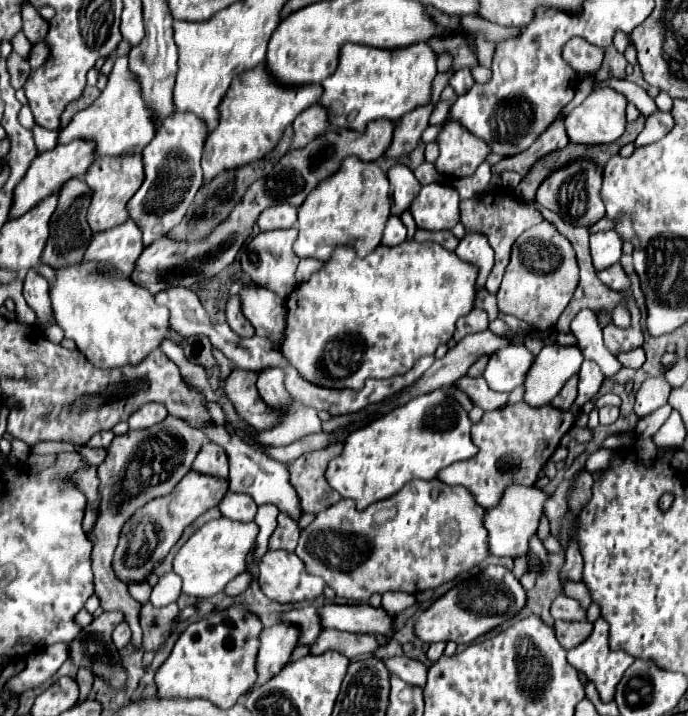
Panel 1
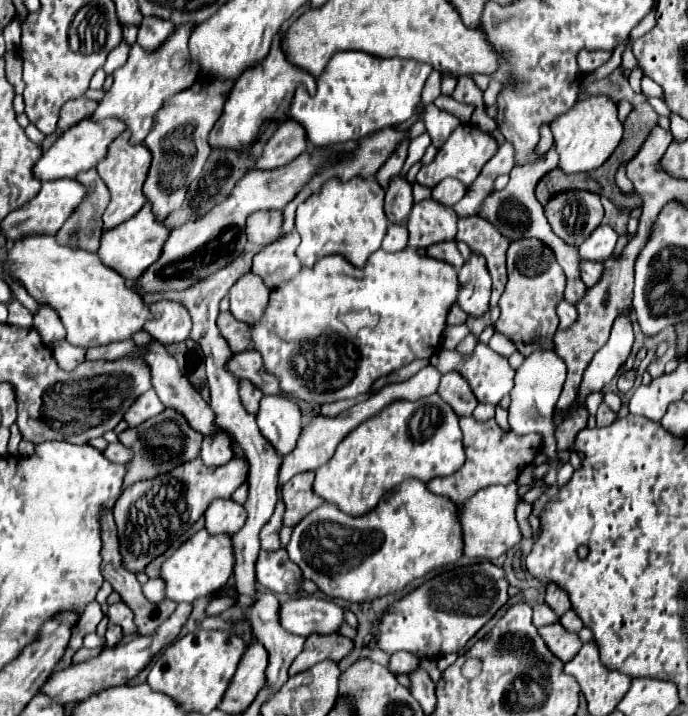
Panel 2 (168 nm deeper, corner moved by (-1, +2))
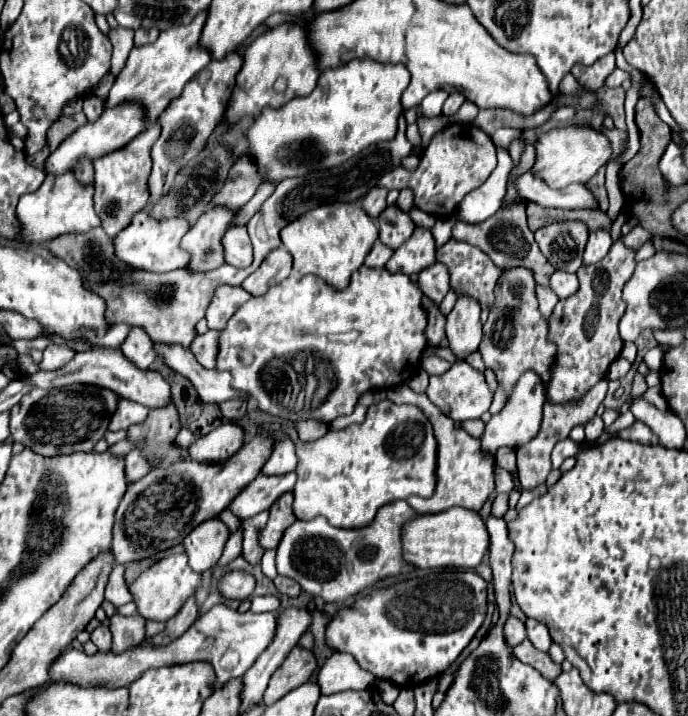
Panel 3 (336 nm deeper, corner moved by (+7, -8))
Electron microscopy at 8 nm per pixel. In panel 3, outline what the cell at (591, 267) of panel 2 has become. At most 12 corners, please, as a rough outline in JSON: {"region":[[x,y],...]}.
{"region":[[556,271],[550,289],[560,297],[578,291],[576,273]]}

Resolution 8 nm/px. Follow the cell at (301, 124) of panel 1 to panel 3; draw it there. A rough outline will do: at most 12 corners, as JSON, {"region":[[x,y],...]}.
{"region":[[248,155],[234,163],[214,203],[240,209],[264,179]]}

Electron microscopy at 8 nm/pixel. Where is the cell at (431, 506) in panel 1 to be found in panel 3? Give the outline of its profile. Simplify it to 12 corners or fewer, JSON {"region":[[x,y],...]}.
{"region":[[406,501],[368,527],[296,521],[278,573],[326,603],[348,601],[404,563]]}

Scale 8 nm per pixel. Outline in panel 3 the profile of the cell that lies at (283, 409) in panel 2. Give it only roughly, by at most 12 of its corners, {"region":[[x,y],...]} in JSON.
{"region":[[262,429],[272,439],[264,475],[296,469],[296,445],[282,429]]}

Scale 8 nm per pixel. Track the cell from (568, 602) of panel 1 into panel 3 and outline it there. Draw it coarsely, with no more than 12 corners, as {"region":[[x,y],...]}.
{"region":[[510,617],[504,637],[514,647],[526,639],[524,621]]}

